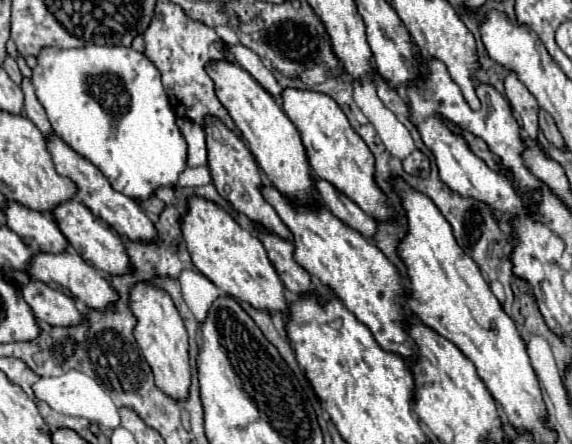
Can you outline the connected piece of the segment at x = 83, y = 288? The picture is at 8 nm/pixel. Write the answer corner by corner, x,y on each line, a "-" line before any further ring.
36,253
30,259
30,267
26,269
26,273
32,279
38,279
42,283
46,283
52,289
62,291
64,295
72,297
76,303
82,303
86,307
92,309
108,309
112,307
112,303
118,299
118,295
114,293
114,289
110,287
108,279
98,273
92,265
88,265
78,253
62,253
62,255
54,255
54,253

